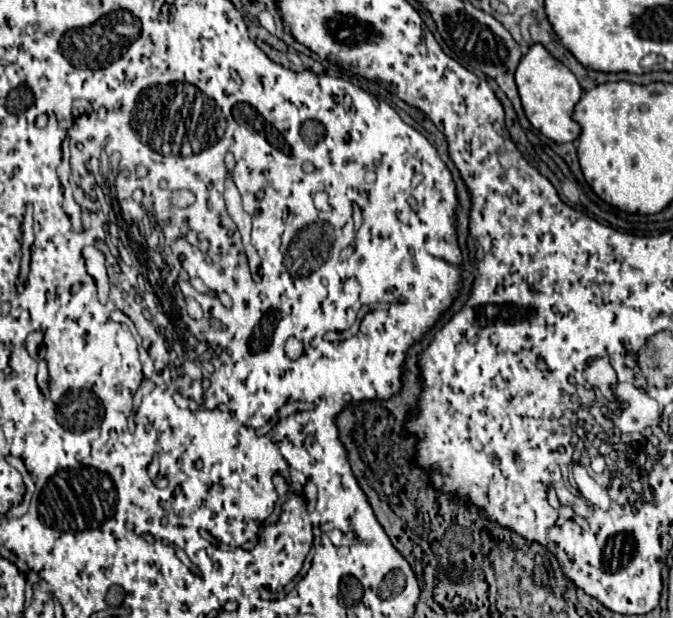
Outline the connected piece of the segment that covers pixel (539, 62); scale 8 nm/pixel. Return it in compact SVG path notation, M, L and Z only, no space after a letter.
M532 45L530 51L520 59L516 69L516 85L524 113L534 129L538 129L542 135L556 143L574 141L580 135L580 125L572 121L572 111L582 95L582 89L574 73L564 63L554 59L544 45Z

